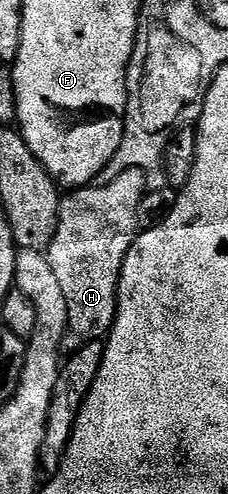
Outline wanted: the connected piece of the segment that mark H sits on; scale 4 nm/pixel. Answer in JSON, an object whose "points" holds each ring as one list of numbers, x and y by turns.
{"points":[[129,166,107,185,78,187,69,191,59,201,56,235,44,253,56,280,59,281,65,303,68,304,68,324,64,343,67,351,76,351,86,342,105,339,114,327,114,317,118,311,119,274,122,271,124,257,128,254,128,248,139,233,136,208,139,207,147,188,146,174,143,170]]}

